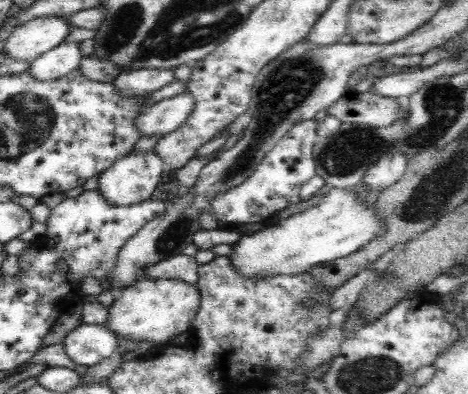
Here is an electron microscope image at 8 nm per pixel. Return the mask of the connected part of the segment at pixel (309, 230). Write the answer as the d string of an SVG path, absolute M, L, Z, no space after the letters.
M332 188L313 208L268 226L243 230L242 238L233 244L229 258L242 278L266 278L267 275L274 274L302 274L303 271L312 271L313 267L350 256L369 245L374 238L378 238L380 233L383 233L383 230L380 230L380 220L376 218L374 208L364 208L362 200L354 192Z

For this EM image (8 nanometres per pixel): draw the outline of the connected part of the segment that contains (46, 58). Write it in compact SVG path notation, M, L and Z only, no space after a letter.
M62 41L56 48L41 54L30 63L30 74L37 80L54 80L76 70L83 57L79 44Z

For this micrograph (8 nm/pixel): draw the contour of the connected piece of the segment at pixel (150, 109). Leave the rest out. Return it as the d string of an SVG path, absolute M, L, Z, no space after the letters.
M189 92L163 99L141 110L136 120L141 136L164 136L174 132L191 115L195 102Z

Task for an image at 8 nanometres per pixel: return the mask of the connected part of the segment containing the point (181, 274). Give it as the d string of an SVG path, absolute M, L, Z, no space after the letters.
M181 254L173 260L160 261L156 264L147 266L147 271L139 280L178 278L184 282L190 282L193 283L194 286L197 286L198 266L200 265L201 264L196 261L196 258Z

